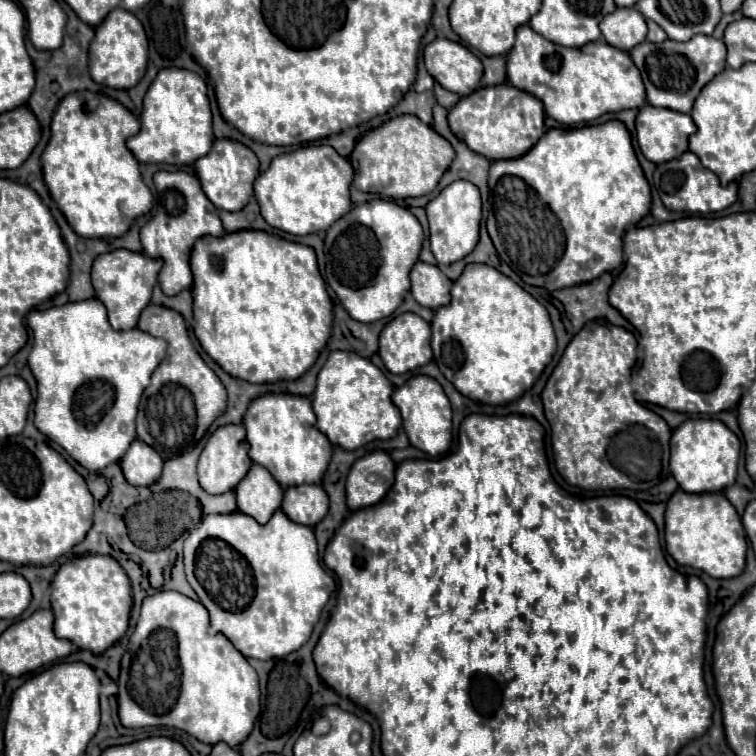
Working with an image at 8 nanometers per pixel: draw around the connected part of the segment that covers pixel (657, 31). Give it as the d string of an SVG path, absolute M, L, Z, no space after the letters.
M649 19L647 25L649 25L649 33L647 33L647 39L649 39L649 41L653 41L653 43L661 43L661 41L667 39L667 33L665 33L655 21Z

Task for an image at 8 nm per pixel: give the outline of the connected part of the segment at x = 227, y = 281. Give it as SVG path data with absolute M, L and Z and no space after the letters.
M243 229L223 237L201 237L191 253L195 337L207 355L229 375L249 383L273 383L301 377L319 357L331 335L333 303L319 273L313 247L285 241L277 235Z

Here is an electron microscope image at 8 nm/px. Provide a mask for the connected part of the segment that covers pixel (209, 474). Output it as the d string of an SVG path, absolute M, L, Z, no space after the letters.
M221 425L215 429L215 433L207 439L199 463L197 463L197 475L199 475L199 483L207 493L219 495L225 491L231 491L237 487L237 483L243 479L243 475L249 471L251 467L251 459L247 455L245 449L245 431L243 425Z

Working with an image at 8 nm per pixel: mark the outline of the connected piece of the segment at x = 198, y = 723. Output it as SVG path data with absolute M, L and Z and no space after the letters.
M159 591L143 599L117 685L121 725L177 727L209 745L225 741L239 747L261 711L255 669L227 637L209 635L209 613L199 601L177 591Z

